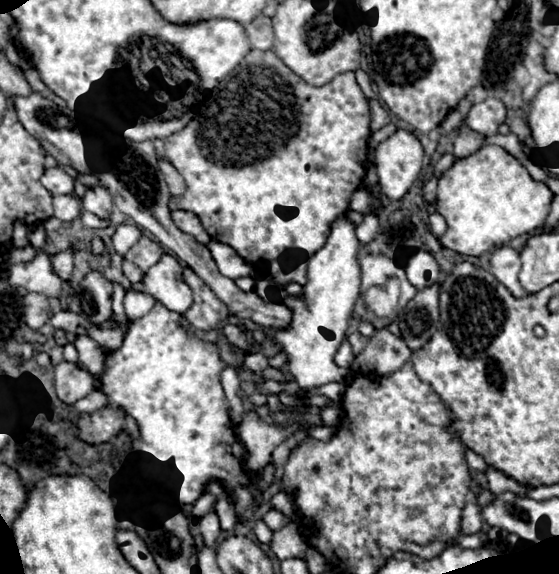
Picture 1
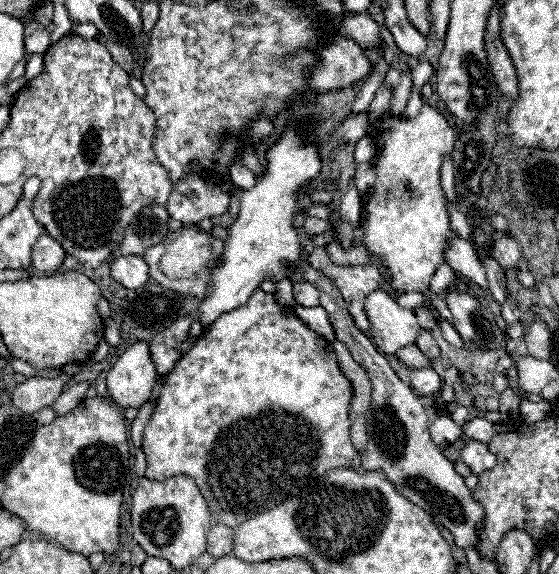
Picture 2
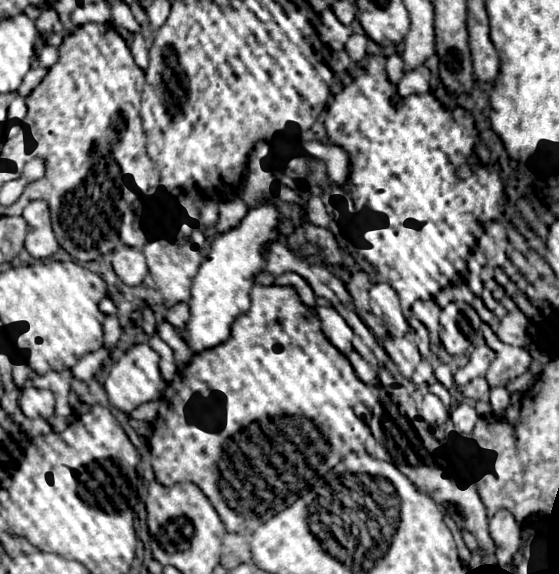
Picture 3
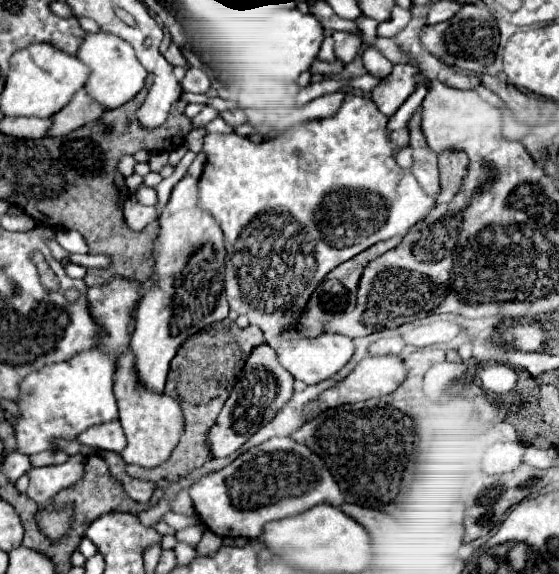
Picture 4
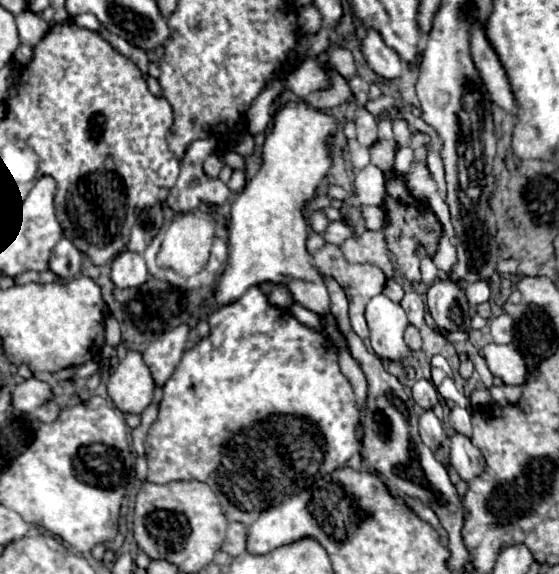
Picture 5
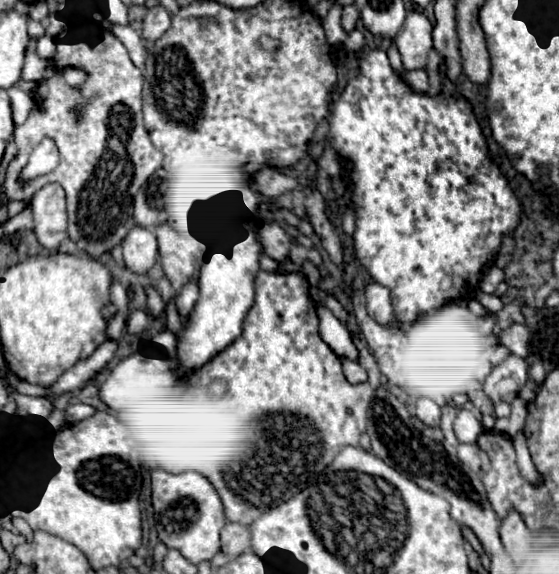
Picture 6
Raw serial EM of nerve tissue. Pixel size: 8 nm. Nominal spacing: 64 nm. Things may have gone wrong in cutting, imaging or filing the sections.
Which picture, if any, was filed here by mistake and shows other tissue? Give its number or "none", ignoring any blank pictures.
4

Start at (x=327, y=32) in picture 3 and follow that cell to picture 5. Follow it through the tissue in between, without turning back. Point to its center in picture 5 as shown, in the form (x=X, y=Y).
(x=340, y=58)

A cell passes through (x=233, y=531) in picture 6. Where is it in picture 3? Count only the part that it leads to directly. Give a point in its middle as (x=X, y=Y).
(x=236, y=548)

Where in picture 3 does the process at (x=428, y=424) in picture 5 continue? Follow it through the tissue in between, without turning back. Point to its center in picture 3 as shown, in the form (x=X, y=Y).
(x=432, y=410)

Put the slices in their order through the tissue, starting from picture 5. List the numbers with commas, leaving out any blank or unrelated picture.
5, 2, 1, 3, 6

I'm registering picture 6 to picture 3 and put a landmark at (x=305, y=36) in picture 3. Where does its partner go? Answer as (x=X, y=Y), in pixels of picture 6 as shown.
(x=309, y=39)

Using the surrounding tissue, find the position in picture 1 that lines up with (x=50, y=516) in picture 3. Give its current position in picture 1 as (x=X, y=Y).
(x=446, y=10)

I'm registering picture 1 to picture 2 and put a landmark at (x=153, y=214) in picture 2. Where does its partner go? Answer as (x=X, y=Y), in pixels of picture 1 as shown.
(x=418, y=332)

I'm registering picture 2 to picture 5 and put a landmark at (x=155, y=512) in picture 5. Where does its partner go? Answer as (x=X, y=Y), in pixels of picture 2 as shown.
(x=147, y=513)

